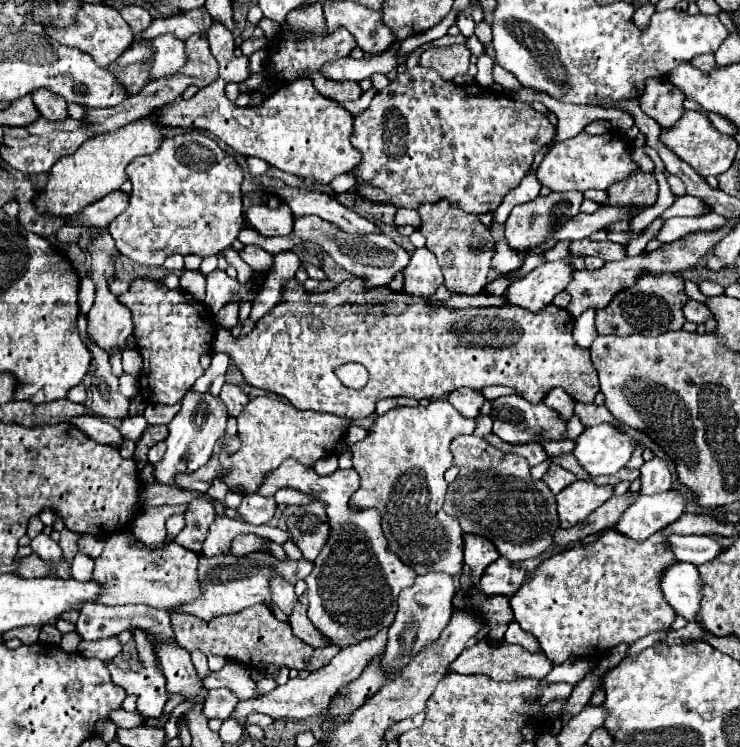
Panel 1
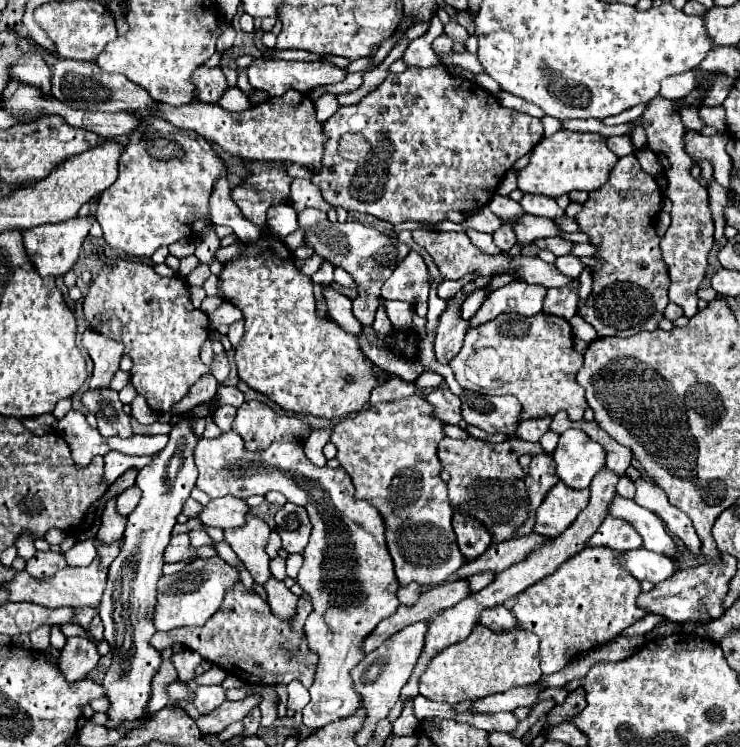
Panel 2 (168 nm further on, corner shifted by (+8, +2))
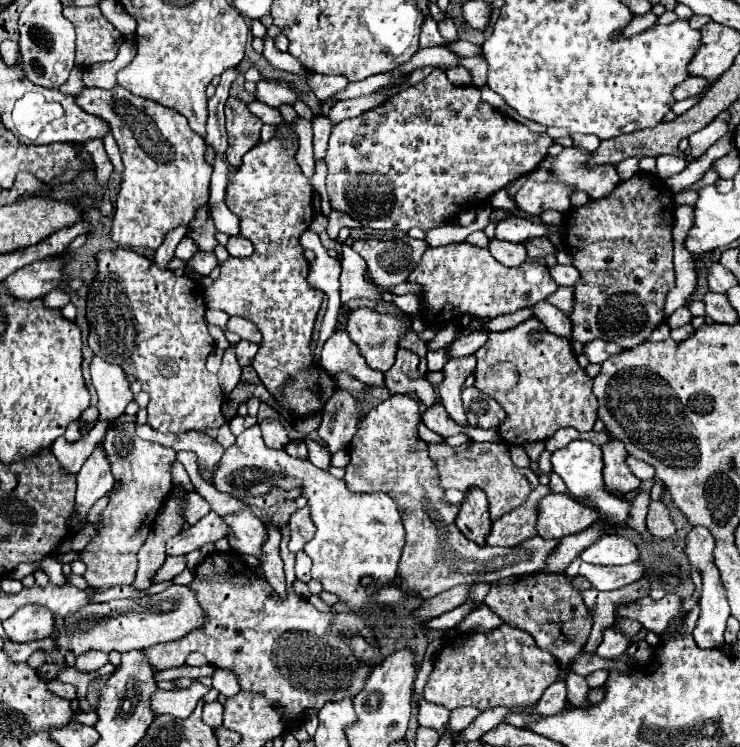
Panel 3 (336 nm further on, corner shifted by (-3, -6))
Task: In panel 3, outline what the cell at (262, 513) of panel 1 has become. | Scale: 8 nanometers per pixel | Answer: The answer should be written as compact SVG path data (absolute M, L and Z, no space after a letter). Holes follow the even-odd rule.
M214 511L204 515L196 525L188 527L174 539L166 543L166 553L168 555L188 555L196 549L200 549L206 543L214 543L222 537L228 535L228 525L224 525L222 517Z

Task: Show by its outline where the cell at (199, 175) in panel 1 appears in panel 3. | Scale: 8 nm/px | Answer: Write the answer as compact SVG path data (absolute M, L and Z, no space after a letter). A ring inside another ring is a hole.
M116 85L112 89L84 87L76 103L110 123L124 161L124 183L116 199L112 239L126 249L156 251L166 233L188 225L196 211L208 203L212 165L206 161L206 141L188 127L184 115L152 99L136 97Z

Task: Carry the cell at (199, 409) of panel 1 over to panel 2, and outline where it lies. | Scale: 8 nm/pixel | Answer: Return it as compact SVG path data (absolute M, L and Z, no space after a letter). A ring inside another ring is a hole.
M185 419L173 427L169 433L169 443L157 457L139 471L137 487L143 491L139 505L127 517L127 529L123 535L123 545L119 557L111 563L107 575L105 595L99 605L99 617L103 621L103 639L109 643L113 661L105 671L101 685L107 691L109 709L107 729L119 729L123 721L135 721L147 715L147 703L151 699L151 681L161 665L159 651L149 645L151 635L155 633L153 621L149 621L149 613L153 613L155 595L147 591L155 591L157 581L161 577L163 567L163 551L169 545L171 529L177 523L177 515L181 513L183 503L189 499L191 489L195 487L197 467L193 461L193 449L197 445L197 437L193 435L189 423L195 419Z

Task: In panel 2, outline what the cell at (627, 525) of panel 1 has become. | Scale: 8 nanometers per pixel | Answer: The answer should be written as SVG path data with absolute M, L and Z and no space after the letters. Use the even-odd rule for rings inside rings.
M607 517L601 527L587 539L587 547L607 547L613 551L629 551L641 547L639 533L625 525L625 521L617 521L613 517Z

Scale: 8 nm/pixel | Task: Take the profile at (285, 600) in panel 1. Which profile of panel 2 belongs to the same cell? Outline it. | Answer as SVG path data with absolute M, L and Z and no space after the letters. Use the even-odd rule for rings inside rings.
M247 515L243 527L225 529L225 541L237 553L237 557L245 563L253 579L263 585L271 571L269 571L269 555L265 553L265 545L269 539L269 525L263 519Z

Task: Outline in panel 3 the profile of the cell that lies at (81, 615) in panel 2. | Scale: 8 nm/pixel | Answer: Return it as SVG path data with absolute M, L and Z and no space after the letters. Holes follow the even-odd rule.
M172 585L162 593L156 593L152 597L148 595L148 597L142 597L138 601L136 599L118 599L118 601L108 601L108 603L86 605L78 613L68 615L66 625L56 627L52 637L58 639L58 647L62 649L62 653L66 653L68 649L74 651L74 655L80 655L88 649L96 649L96 651L104 651L104 653L110 653L112 649L130 651L130 649L152 647L156 643L164 643L164 641L178 641L180 637L186 637L188 631L198 629L200 625L204 625L204 621L206 621L204 609L200 609L200 603L196 601L194 589L190 589L188 585Z

